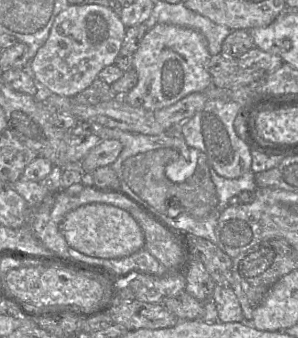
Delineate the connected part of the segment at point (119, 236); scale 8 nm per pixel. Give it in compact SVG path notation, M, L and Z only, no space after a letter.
M91 203L72 210L60 223L60 232L69 247L87 256L103 259L130 256L145 244L143 231L131 214L111 204Z

